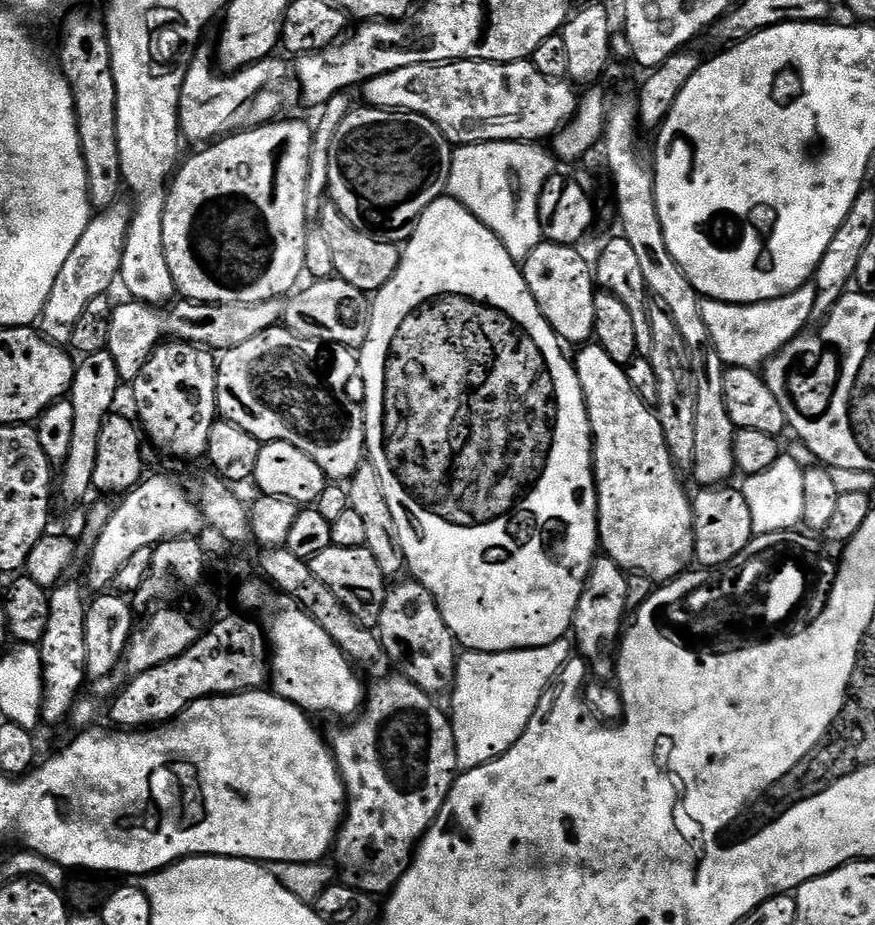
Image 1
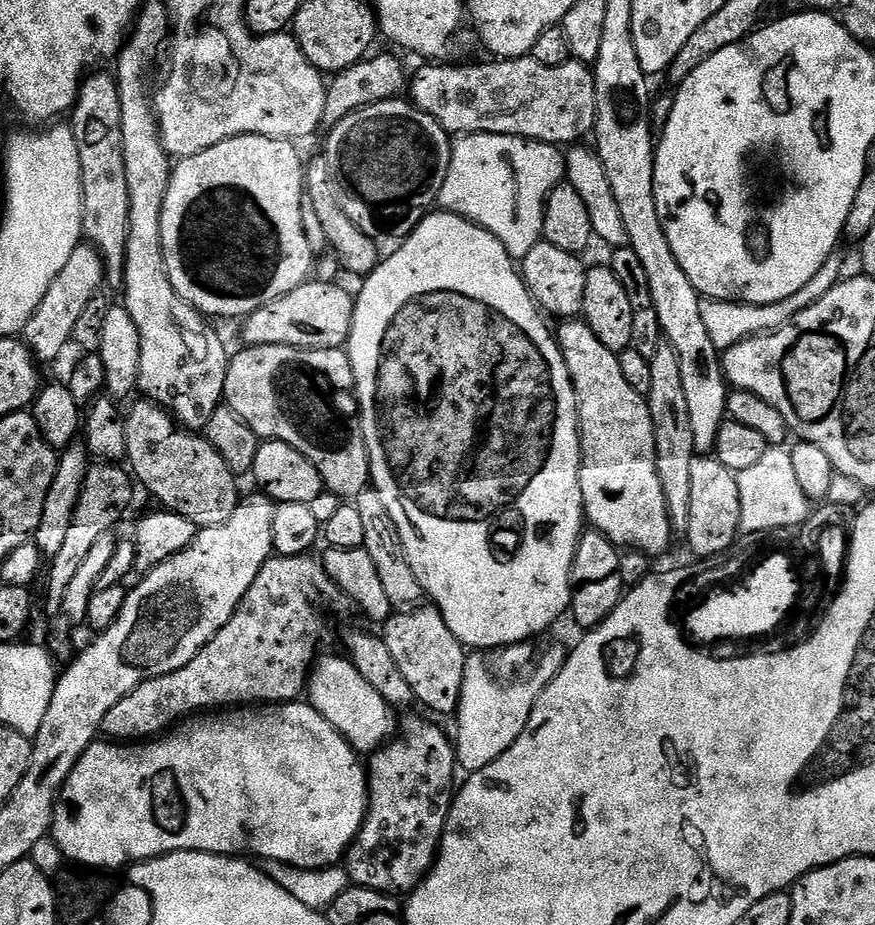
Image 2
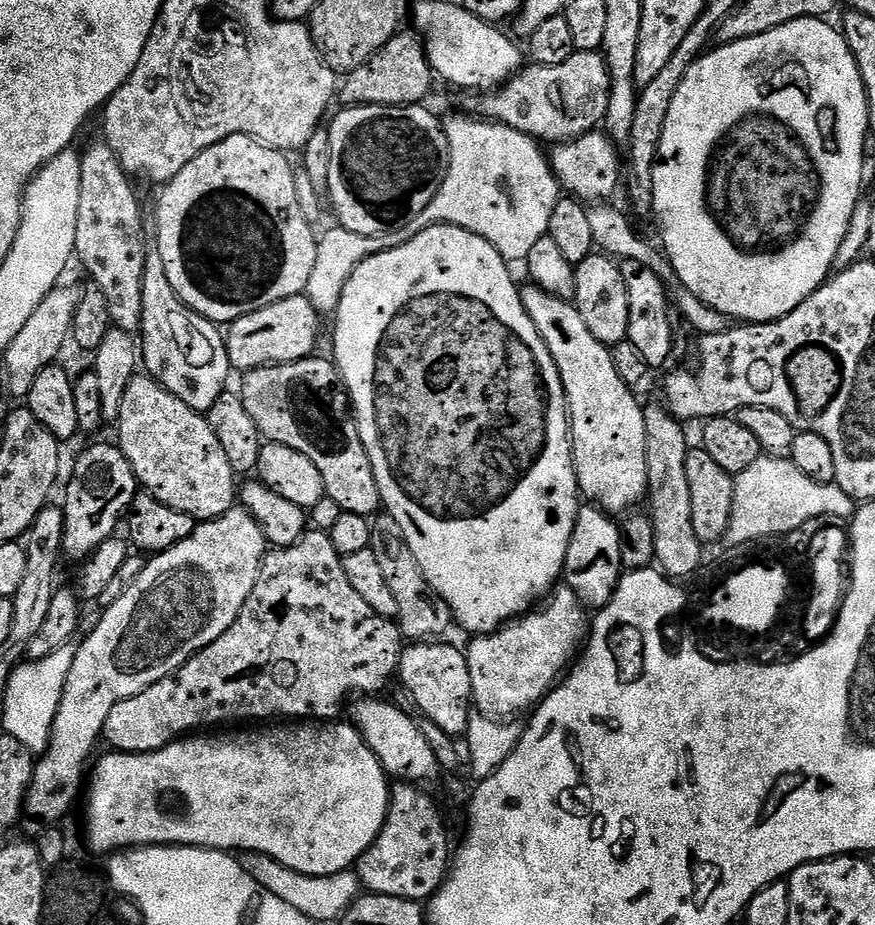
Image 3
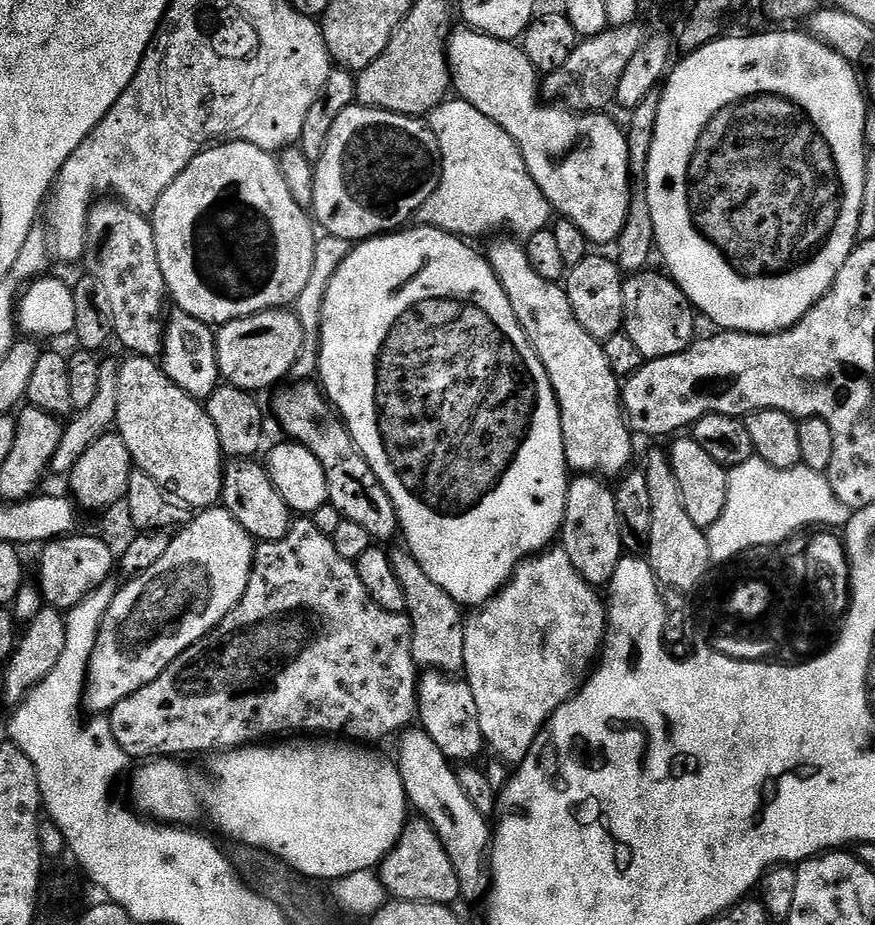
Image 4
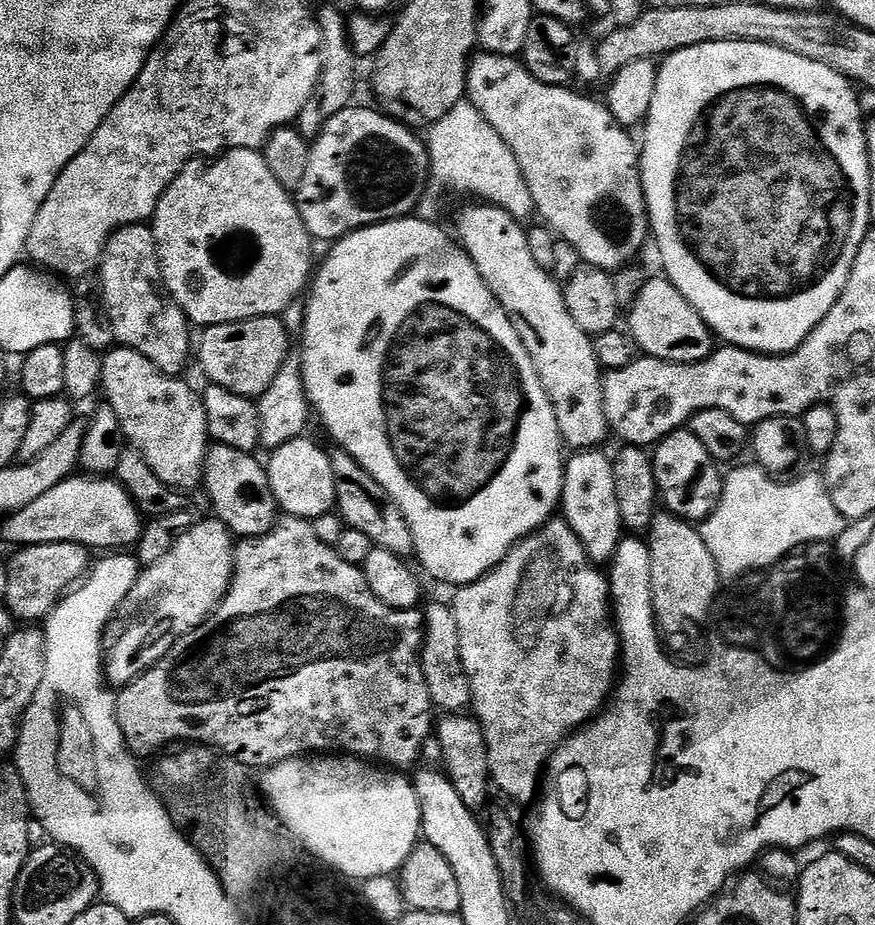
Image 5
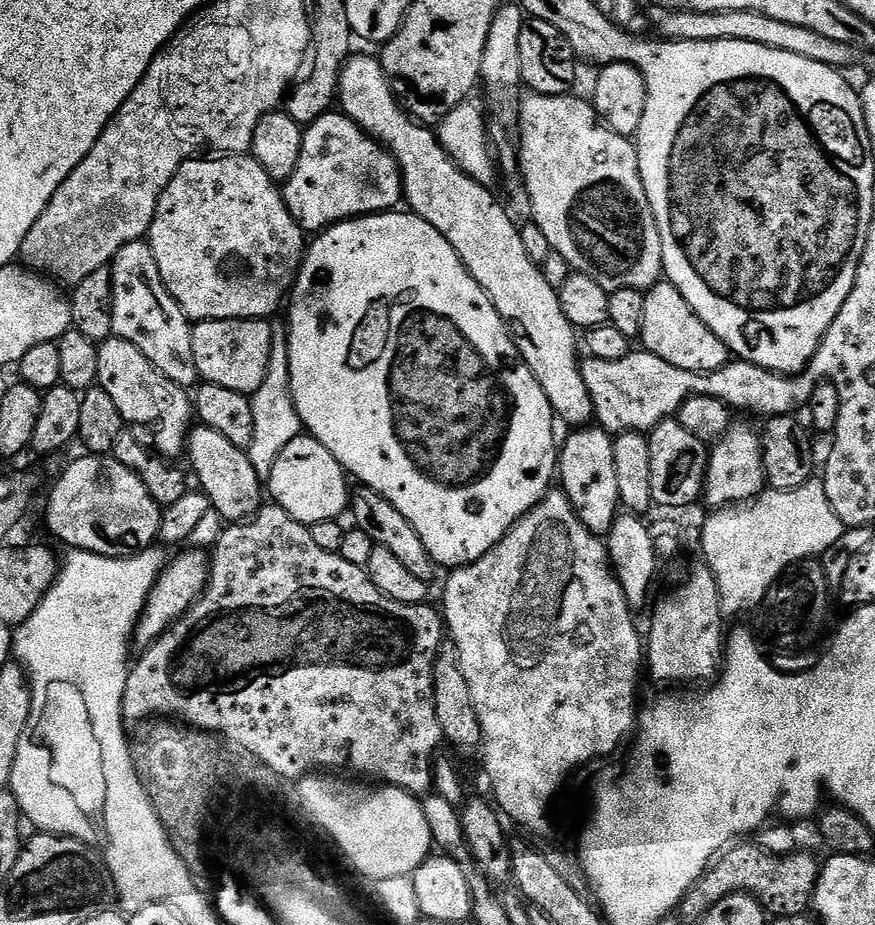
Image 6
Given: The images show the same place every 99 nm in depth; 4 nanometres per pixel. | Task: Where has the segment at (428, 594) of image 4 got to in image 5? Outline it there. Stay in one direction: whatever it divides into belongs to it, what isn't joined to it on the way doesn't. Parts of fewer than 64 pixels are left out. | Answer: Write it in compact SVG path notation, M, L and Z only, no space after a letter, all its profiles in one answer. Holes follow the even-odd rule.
M447 603L432 604L423 609L424 645L420 651L422 674L432 695L432 707L444 714L464 714L472 708L472 691L464 664L460 661L458 618Z

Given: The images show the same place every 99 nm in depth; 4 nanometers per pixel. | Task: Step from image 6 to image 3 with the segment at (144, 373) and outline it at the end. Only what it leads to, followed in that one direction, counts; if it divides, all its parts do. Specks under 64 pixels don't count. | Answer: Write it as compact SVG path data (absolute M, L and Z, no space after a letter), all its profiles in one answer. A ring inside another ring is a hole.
M137 374L126 385L118 427L122 454L126 454L137 483L156 501L190 514L198 522L215 520L235 507L238 474L214 438L207 415L186 406L182 398L174 398L151 376Z

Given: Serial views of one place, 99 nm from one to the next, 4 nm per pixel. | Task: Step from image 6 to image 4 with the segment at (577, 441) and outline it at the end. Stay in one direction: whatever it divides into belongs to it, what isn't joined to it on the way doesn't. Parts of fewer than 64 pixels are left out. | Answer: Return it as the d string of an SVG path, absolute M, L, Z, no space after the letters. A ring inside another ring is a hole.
M580 474L569 483L564 527L560 529L558 540L566 554L570 554L570 562L574 562L578 574L582 574L582 578L586 578L588 584L611 585L614 570L618 570L618 562L626 551L619 536L615 491L607 479L591 474Z

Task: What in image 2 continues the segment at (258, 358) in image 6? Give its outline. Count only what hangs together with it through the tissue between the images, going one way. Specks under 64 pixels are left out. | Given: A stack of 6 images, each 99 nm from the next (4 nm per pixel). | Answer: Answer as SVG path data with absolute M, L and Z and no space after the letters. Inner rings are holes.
M312 278L302 286L290 290L282 298L254 310L243 321L244 341L248 346L294 346L295 348L344 348L352 329L356 302L353 293L339 288L339 283Z

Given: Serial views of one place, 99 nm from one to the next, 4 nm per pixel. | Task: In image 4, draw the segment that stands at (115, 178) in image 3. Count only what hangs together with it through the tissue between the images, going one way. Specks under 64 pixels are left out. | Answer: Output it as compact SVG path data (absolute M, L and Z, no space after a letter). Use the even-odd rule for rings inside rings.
M115 198L101 199L88 213L84 260L88 264L87 275L98 278L106 289L110 310L114 313L115 343L134 356L159 357L164 351L166 289L151 219Z

